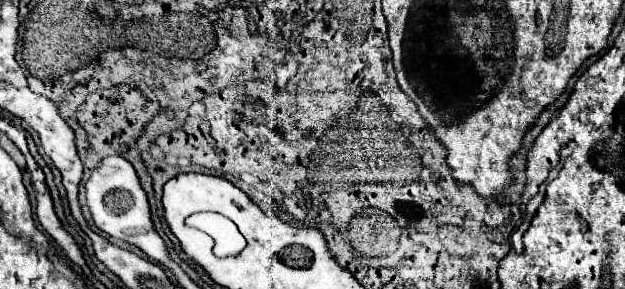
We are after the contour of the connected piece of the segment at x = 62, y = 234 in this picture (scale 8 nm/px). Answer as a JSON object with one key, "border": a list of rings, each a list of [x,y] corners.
{"border":[[[49,192],[36,196],[36,217],[38,223],[42,225],[42,229],[58,243],[58,247],[68,255],[68,259],[80,267],[84,267],[84,259],[82,259],[82,251],[78,249],[78,245],[74,243],[74,239],[68,235],[68,231],[62,227],[60,219],[54,213],[53,201]]]}

